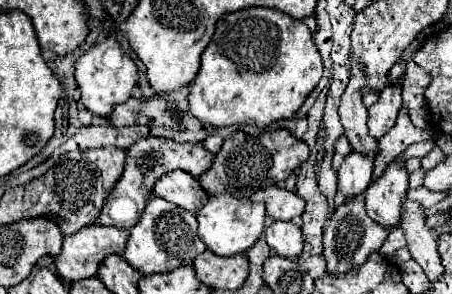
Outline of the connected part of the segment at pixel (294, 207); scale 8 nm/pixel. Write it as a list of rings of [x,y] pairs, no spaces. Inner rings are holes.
[[[269,186],[263,190],[263,202],[267,206],[267,216],[273,220],[295,220],[303,214],[305,200],[295,192],[281,186]]]

